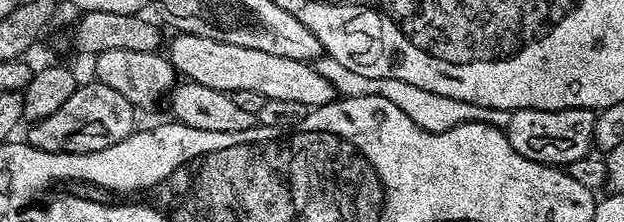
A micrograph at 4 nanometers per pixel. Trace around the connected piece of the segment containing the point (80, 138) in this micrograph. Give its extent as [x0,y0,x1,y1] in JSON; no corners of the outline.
[26,82,137,152]

